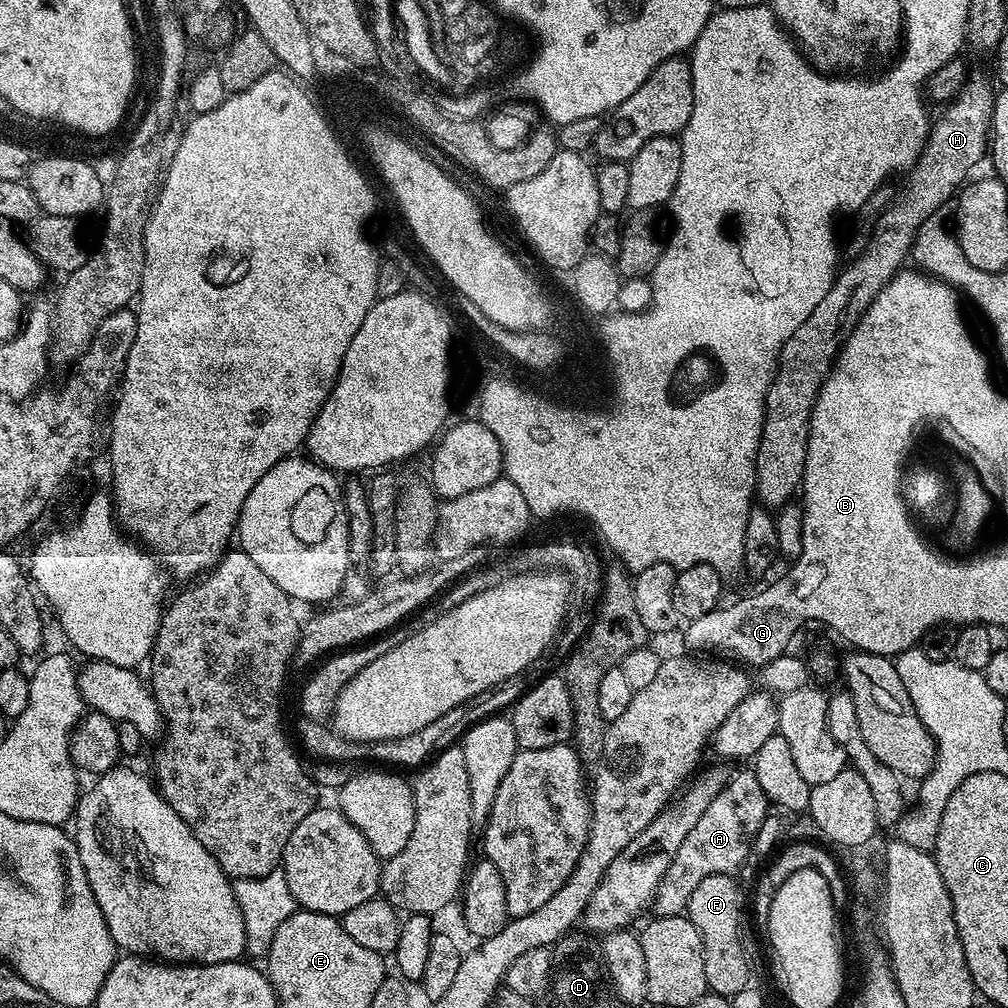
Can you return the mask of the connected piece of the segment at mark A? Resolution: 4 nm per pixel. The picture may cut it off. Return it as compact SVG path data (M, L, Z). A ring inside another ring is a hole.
M744 770L731 777L725 784L723 790L706 806L702 818L694 825L694 830L686 834L686 842L678 846L678 854L674 854L674 862L670 862L670 870L662 878L660 888L656 892L654 901L654 912L656 916L678 916L687 909L690 902L690 894L694 894L694 889L698 887L698 882L702 878L710 878L714 874L726 874L731 876L739 873L745 867L745 860L753 851L753 840L763 824L763 820L770 814L770 805L766 794L762 794L762 786L758 783L758 778L750 770Z

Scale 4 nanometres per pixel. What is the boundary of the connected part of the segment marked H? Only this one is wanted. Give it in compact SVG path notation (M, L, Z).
M976 76L973 80L972 77L965 79L960 91L952 97L950 103L945 107L949 108L937 120L935 117L934 123L929 127L928 140L924 143L922 154L907 173L906 179L908 181L905 182L904 189L899 189L895 200L881 213L872 237L868 239L868 245L860 251L859 256L851 261L852 265L845 272L843 269L832 281L826 298L822 298L822 302L818 302L818 306L814 306L814 314L810 314L810 318L806 318L806 322L802 322L802 326L798 326L798 330L794 330L794 334L790 334L786 346L780 352L776 377L772 379L772 385L766 394L766 402L764 403L764 425L756 459L756 491L754 493L755 499L763 507L769 510L779 510L795 497L792 496L795 492L797 495L804 479L812 411L826 378L834 370L836 357L839 356L841 348L850 338L852 331L858 326L860 316L874 302L876 295L892 281L893 276L901 271L903 264L900 263L904 259L906 261L909 259L920 229L935 217L932 215L948 199L951 201L959 193L965 181L973 175L971 172L975 170L976 163L983 156L985 159L990 148L992 111L995 105L994 88L991 88L982 77Z

